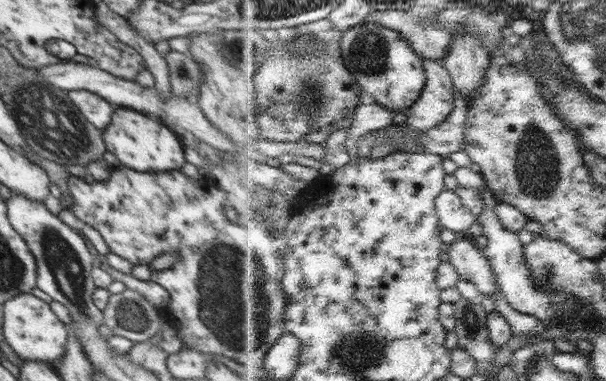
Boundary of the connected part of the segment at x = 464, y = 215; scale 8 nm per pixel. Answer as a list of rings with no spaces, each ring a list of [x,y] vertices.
[[[446,189],[439,195],[437,209],[441,224],[459,234],[467,233],[479,221],[455,189]]]

